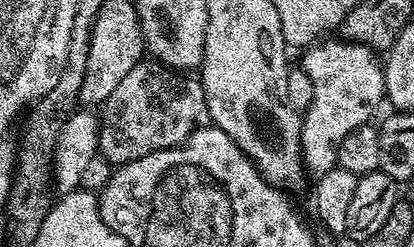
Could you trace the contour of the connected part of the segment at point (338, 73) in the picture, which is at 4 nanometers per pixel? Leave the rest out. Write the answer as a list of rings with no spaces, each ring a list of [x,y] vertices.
[[[325,37],[320,41],[312,44],[304,52],[305,55],[302,59],[299,59],[300,66],[305,68],[305,72],[307,73],[307,77],[311,77],[311,81],[313,82],[313,96],[311,97],[311,105],[303,112],[303,118],[301,119],[301,150],[303,152],[303,162],[306,168],[313,169],[313,167],[317,167],[316,169],[328,169],[331,167],[337,166],[337,150],[339,149],[339,145],[343,141],[343,137],[347,137],[347,133],[351,133],[351,129],[359,129],[364,125],[364,123],[370,122],[371,116],[369,114],[373,111],[373,106],[376,105],[377,102],[382,102],[385,99],[385,73],[383,70],[383,63],[380,58],[375,54],[370,47],[365,47],[361,43],[351,43],[346,41],[344,38],[336,37],[337,39],[329,39],[333,37]]]

